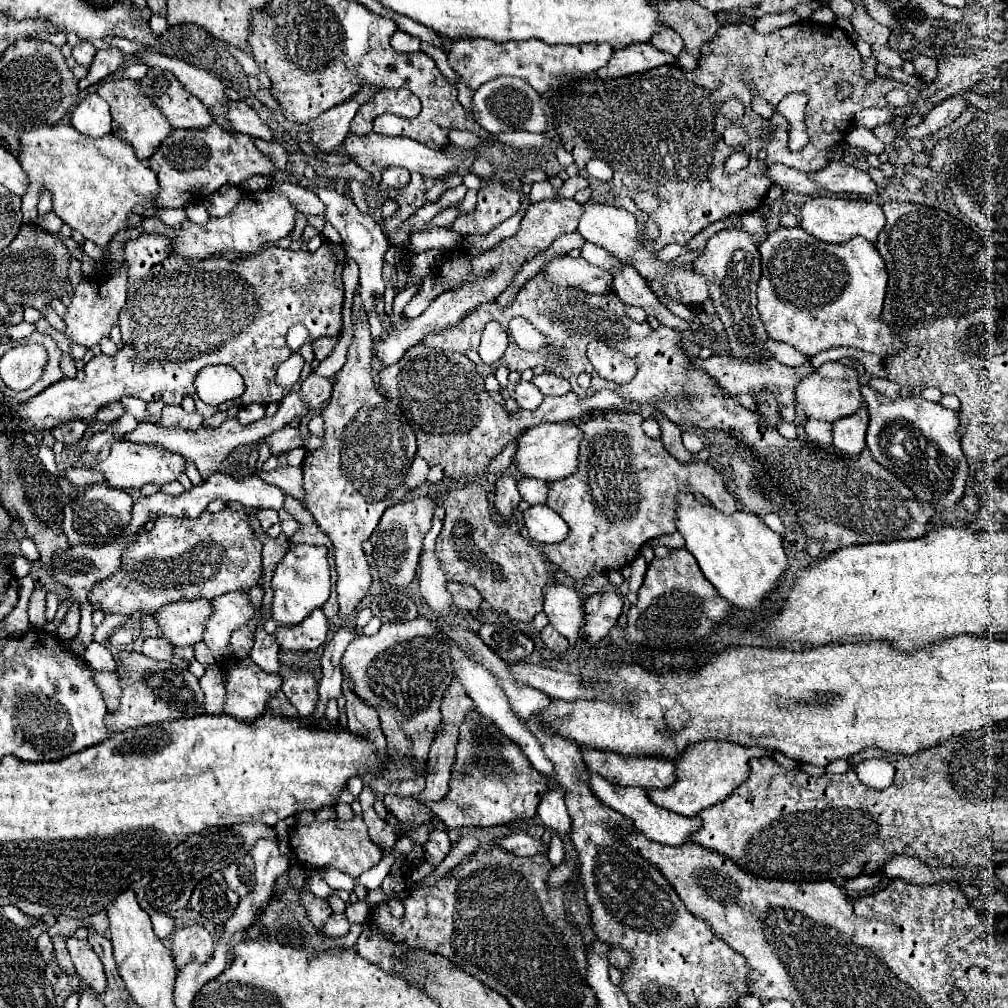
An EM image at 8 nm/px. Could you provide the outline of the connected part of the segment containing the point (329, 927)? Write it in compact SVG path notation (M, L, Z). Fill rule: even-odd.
M331 914L329 920L325 922L323 926L325 934L333 936L333 938L339 938L339 936L345 936L349 932L349 922L347 922L347 916L345 914Z

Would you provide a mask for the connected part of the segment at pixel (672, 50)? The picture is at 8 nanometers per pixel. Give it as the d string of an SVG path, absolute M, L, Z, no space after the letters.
M661 26L657 34L653 34L651 38L651 44L663 52L669 52L673 56L679 56L679 52L683 50L683 40L677 32L673 32L669 26Z

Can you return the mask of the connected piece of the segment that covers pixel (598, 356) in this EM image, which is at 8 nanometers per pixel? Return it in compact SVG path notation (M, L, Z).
M593 340L587 346L587 358L593 364L595 372L611 382L629 382L633 380L637 366L633 364L631 358L627 358L625 354Z

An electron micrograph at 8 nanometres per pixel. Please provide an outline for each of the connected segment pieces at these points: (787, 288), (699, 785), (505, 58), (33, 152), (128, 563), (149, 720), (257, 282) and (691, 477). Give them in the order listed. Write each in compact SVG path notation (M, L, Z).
M799 226L779 228L767 236L759 248L761 252L761 280L757 284L759 314L769 338L787 342L807 358L837 346L853 346L877 356L891 356L901 352L903 342L881 324L881 308L887 290L887 270L875 244L863 236L855 236L845 244L827 244L809 236Z
M703 740L695 746L689 746L683 756L673 762L677 770L677 782L671 788L649 790L647 794L657 806L673 810L681 816L695 816L701 810L725 800L739 784L743 784L749 776L749 760L755 756L771 756L771 752L757 746L745 748L725 740Z
M463 38L457 40L449 50L451 68L465 78L465 82L475 90L481 84L497 76L517 76L527 80L537 92L547 92L559 84L561 78L585 78L593 76L603 68L613 54L609 44L575 44L575 46L549 46L541 40L525 42L503 42L497 44L485 38Z
M37 124L19 136L21 150L17 160L29 178L21 206L23 222L31 222L31 218L37 216L39 196L43 190L49 190L53 212L65 224L79 230L97 246L107 246L119 230L127 228L127 216L135 204L143 204L147 210L157 208L153 204L159 188L155 172L149 170L147 162L141 162L121 138L113 134L89 138L69 124Z
M223 508L217 514L203 512L199 518L175 518L175 516L159 516L151 530L143 530L137 538L127 546L121 556L119 570L97 582L89 592L91 606L97 606L103 612L127 614L143 612L143 616L157 612L157 608L193 598L217 598L227 592L249 592L251 586L261 578L261 542L249 528L249 516L243 510Z
M121 650L117 660L119 660L117 672L119 672L119 668L125 668L125 670L123 670L123 674L119 674L119 682L121 682L121 704L119 704L119 708L117 708L115 712L111 712L111 714L107 714L107 716L105 716L105 726L107 726L107 730L109 730L109 732L123 732L123 730L129 730L129 728L139 728L139 726L147 726L147 724L159 724L159 722L165 722L165 720L193 718L193 716L199 716L199 714L203 714L203 692L201 692L199 680L197 680L197 678L195 678L195 676L193 676L189 670L185 670L185 668L179 668L179 666L175 666L173 662L161 662L161 660L147 658L147 656L143 656L143 654L137 654L137 652L133 652L133 650Z
M141 234L141 236L137 236L137 238L133 238L133 240L129 240L125 244L125 256L127 256L125 264L127 264L127 274L129 274L129 294L127 294L127 302L125 302L125 308L121 310L121 320L119 320L119 328L121 328L121 334L123 334L123 346L125 348L117 356L95 356L89 364L85 364L85 378L83 380L79 380L79 378L73 378L73 380L71 378L63 378L57 384L53 384L53 388L47 388L45 392L29 398L27 402L12 404L15 414L22 421L31 424L33 430L53 430L55 426L61 426L61 424L65 424L69 420L75 420L75 418L91 420L91 416L95 416L95 412L101 406L105 406L109 402L115 402L115 400L119 400L123 396L137 396L137 398L141 398L145 402L161 400L165 404L181 404L181 398L187 394L187 396L191 396L197 402L197 412L201 412L207 418L209 416L209 406L199 402L199 396L195 394L193 382L195 382L195 376L199 374L199 370L205 368L205 366L211 366L211 364L227 364L227 366L235 368L243 376L245 392L243 392L243 396L237 402L243 402L245 406L251 404L251 402L261 402L261 404L281 402L281 398L287 396L291 390L299 390L299 386L303 382L303 380L299 380L293 388L281 388L275 382L277 366L291 356L291 348L285 342L287 330L293 324L305 324L311 340L317 340L317 338L323 338L323 336L335 336L335 334L341 332L341 326L343 326L343 314L341 314L341 308L343 308L343 282L341 282L341 272L343 272L343 266L345 266L345 250L343 250L343 246L331 244L329 240L325 240L323 246L317 252L283 250L283 248L277 248L277 246L269 246L269 248L265 248L265 252L259 252L257 256L249 256L249 258L239 258L237 262L231 262L231 260L227 260L223 256L217 256L217 260L203 260L201 262L201 260L177 260L171 254L171 240L167 236Z
M605 412L593 416L597 418L577 424L583 432L577 472L563 480L547 482L547 506L561 510L559 515L567 522L569 534L559 544L543 546L543 554L569 578L585 580L593 570L619 570L635 560L647 540L673 534L677 492L707 494L707 500L725 514L737 510L723 476L709 462L691 460L685 464L669 456L661 440L653 440L641 430L641 414Z

